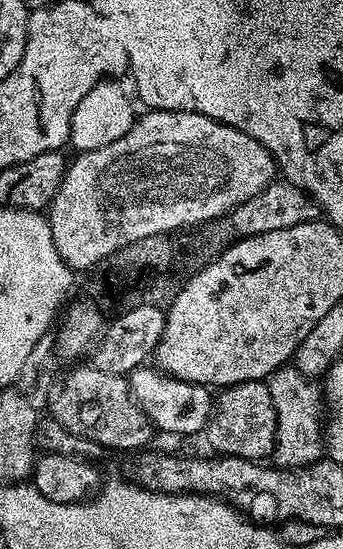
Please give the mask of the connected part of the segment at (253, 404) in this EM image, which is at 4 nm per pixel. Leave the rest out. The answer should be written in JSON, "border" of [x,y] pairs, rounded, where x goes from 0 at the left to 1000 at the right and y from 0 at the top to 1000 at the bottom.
{"border":[[[776,692],[706,694],[636,710],[598,783],[603,811],[630,818],[621,820],[630,827],[764,842],[802,823],[805,789],[808,749],[796,749],[796,727]]]}

